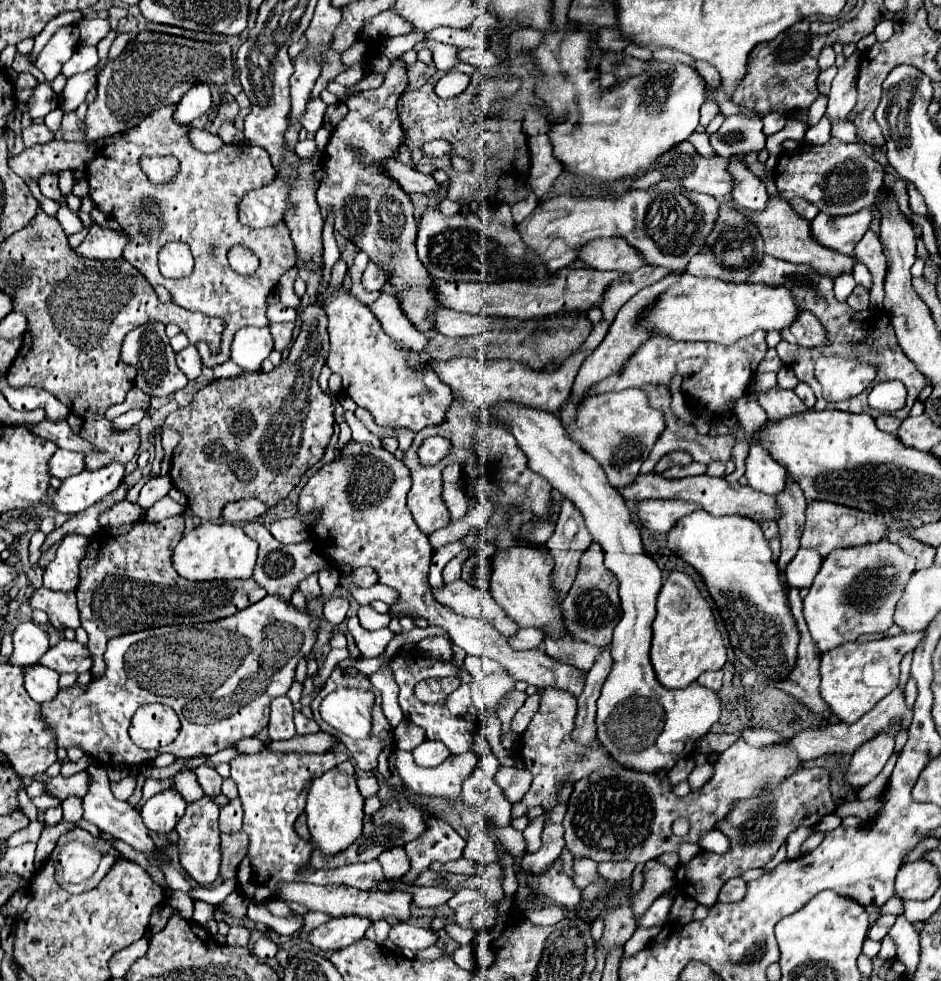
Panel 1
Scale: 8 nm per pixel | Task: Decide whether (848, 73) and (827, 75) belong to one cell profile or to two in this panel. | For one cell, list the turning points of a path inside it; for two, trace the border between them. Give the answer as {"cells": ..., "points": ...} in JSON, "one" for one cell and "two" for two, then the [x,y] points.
{"cells":"two","points":[[828,97],[831,91],[832,82],[835,76],[837,75],[838,70]]}

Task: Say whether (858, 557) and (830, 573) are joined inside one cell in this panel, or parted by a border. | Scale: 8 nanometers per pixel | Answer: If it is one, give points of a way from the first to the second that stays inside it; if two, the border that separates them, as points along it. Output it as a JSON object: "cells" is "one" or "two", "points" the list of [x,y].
{"cells":"one","points":[[846,573]]}

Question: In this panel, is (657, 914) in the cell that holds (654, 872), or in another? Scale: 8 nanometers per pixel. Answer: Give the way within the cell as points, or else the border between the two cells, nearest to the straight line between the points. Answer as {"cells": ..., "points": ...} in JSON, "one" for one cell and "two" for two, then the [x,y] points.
{"cells":"two","points":[[637,922],[645,915],[645,912],[647,912],[651,904],[659,896],[673,892]]}

